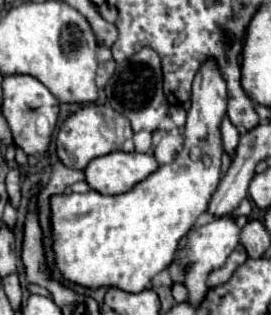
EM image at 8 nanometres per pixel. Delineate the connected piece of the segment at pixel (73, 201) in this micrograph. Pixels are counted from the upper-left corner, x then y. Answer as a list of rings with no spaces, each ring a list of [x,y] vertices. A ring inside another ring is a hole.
[[[205,59],[193,81],[191,109],[187,113],[187,123],[183,131],[183,151],[169,165],[161,165],[145,181],[137,183],[129,193],[123,195],[101,195],[97,191],[53,195],[51,199],[51,233],[53,233],[53,253],[55,267],[61,275],[77,285],[97,289],[97,287],[121,287],[121,291],[137,293],[143,291],[151,277],[163,271],[177,251],[181,237],[195,225],[197,217],[207,211],[209,195],[213,195],[221,179],[221,133],[219,123],[227,111],[227,87],[225,79],[217,67],[215,59]]]

